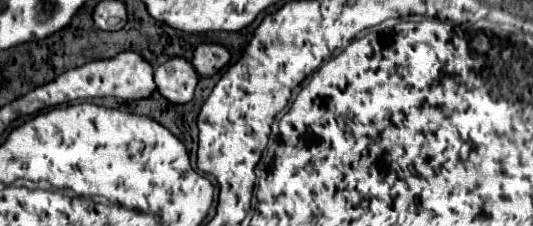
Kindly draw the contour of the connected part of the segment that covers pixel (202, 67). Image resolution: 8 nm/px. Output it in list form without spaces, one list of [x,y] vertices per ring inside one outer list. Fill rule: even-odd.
[[[203,43],[195,49],[193,55],[193,67],[201,77],[211,77],[215,75],[221,67],[225,67],[229,61],[229,53],[223,45],[217,43]]]

